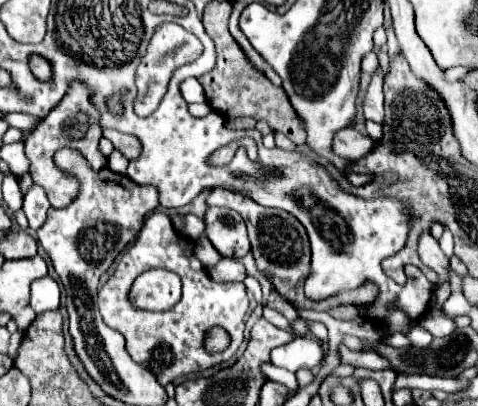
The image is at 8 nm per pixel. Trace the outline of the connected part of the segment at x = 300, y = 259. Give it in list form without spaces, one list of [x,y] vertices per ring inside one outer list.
[[[214,188],[208,194],[208,206],[228,206],[236,212],[240,212],[240,216],[246,220],[248,224],[248,236],[252,242],[252,254],[256,258],[256,266],[258,270],[264,270],[264,276],[274,284],[276,292],[292,302],[298,304],[302,308],[314,308],[314,310],[328,310],[336,304],[362,304],[362,302],[370,302],[376,298],[378,290],[372,284],[364,284],[358,290],[352,290],[348,294],[338,296],[338,302],[326,302],[326,304],[318,304],[318,302],[310,302],[304,296],[304,280],[308,278],[310,272],[310,242],[308,242],[308,234],[304,230],[304,226],[288,212],[284,210],[276,210],[276,208],[264,208],[260,204],[256,204],[252,198],[238,194],[238,192],[230,192],[224,188]]]

